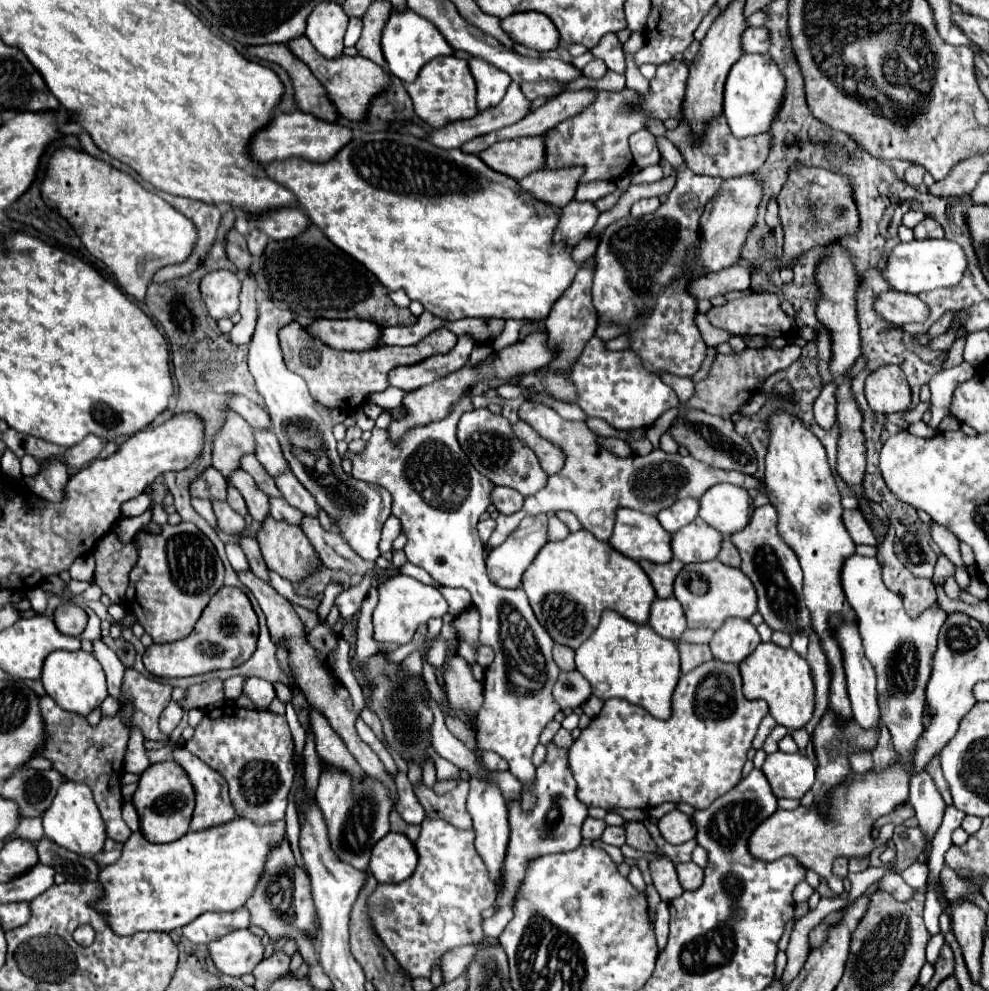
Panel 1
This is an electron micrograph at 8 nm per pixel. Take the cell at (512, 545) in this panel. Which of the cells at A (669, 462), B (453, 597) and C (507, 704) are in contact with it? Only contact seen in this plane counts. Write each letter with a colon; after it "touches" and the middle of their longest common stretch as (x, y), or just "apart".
A: touches (516, 526)
B: apart
C: touches (494, 582)

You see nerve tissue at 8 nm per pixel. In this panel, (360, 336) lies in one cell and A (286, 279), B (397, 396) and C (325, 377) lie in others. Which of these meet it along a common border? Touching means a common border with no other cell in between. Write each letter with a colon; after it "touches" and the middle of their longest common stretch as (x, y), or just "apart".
A: touches (352, 318)
B: apart
C: touches (336, 348)

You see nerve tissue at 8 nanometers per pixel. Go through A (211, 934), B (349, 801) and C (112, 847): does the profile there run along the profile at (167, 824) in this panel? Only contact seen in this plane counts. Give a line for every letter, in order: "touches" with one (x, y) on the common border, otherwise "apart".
A: apart
B: apart
C: apart

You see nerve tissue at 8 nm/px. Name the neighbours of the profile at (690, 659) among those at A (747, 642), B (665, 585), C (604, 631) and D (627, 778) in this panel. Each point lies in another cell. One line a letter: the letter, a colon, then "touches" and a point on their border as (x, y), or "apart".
A: touches (710, 650)
B: apart
C: touches (679, 657)
D: touches (696, 666)

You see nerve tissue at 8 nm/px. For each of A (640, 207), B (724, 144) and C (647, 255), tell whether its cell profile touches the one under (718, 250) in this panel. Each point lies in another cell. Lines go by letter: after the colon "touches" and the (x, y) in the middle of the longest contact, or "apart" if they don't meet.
A: apart
B: touches (740, 174)
C: touches (705, 207)

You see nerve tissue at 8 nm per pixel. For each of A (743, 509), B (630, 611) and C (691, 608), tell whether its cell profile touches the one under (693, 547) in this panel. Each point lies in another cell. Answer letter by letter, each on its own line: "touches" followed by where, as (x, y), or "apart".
A: touches (709, 525)
B: apart
C: touches (701, 560)

